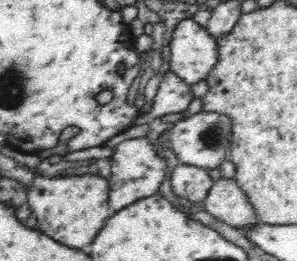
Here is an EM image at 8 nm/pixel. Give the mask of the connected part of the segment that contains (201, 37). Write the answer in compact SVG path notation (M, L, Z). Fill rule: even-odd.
M193 17L175 27L170 51L171 71L195 85L208 82L220 62L218 38Z

